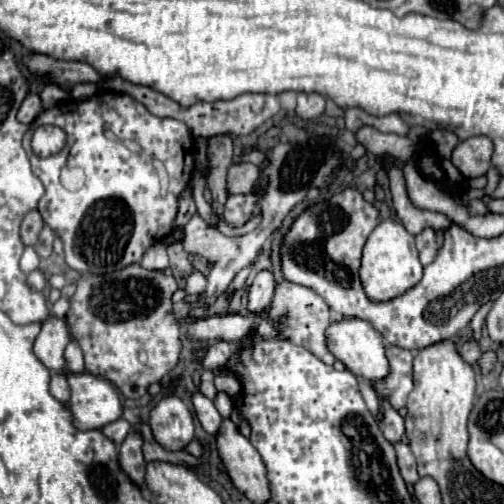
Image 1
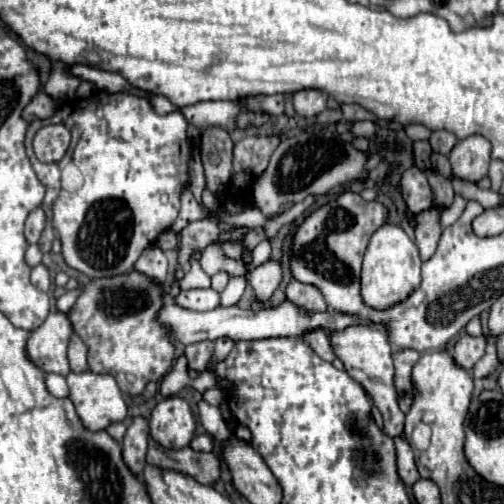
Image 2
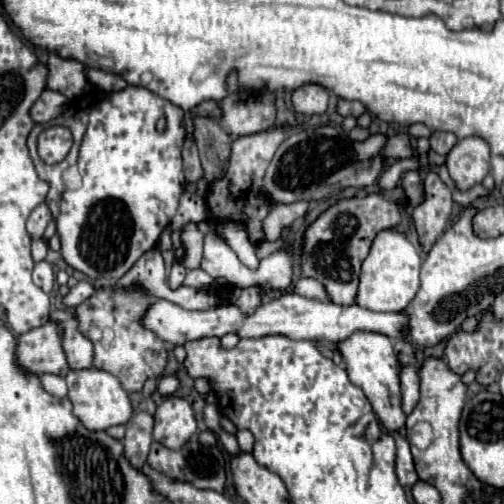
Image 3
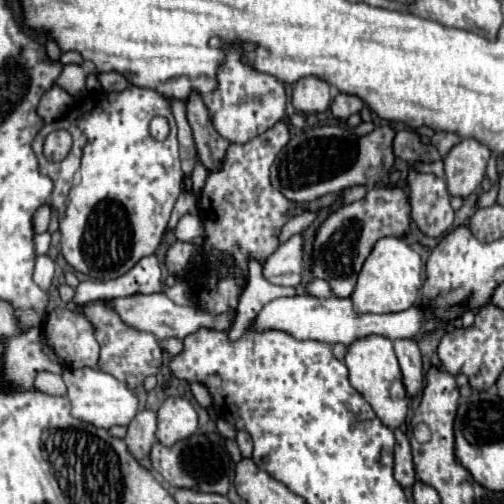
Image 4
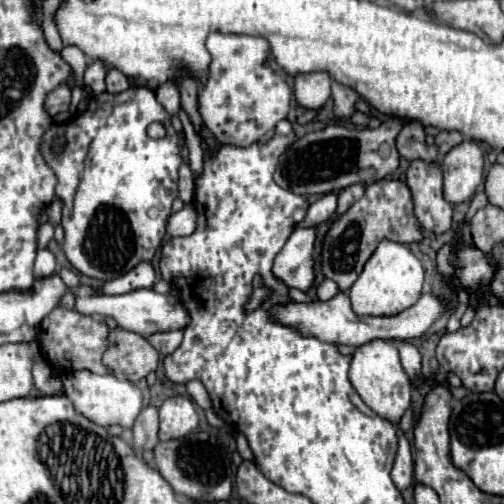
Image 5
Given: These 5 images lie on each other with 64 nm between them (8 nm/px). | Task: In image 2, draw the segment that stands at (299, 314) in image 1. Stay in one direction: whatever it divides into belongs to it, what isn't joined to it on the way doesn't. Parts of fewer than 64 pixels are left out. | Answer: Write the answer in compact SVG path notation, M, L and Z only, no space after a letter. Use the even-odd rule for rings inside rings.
M288 282L286 286L286 300L292 300L294 304L300 304L300 308L312 308L312 312L324 312L326 300L320 294L320 290L312 284L302 284L302 282ZM308 332L308 336L300 336L322 360L326 362L334 362L336 354L332 352L330 340L328 340L328 332Z

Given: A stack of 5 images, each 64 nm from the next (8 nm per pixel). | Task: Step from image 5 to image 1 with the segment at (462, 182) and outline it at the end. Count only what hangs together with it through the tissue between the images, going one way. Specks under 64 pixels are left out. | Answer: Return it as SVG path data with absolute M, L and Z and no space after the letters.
M472 136L460 142L452 152L452 164L464 174L464 178L484 176L490 168L492 140L486 136Z

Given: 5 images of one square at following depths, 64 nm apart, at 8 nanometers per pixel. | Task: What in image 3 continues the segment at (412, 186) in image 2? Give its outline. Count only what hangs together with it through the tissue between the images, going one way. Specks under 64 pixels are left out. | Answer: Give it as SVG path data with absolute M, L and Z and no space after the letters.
M406 172L402 176L402 188L406 192L406 198L408 198L408 206L410 208L416 208L418 204L424 202L424 184L422 184L422 176L420 172Z

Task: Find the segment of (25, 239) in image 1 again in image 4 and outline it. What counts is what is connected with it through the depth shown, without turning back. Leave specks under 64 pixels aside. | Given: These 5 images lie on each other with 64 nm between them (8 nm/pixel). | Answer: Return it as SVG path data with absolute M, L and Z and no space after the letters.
M44 204L44 206L40 206L34 212L34 216L32 216L32 228L34 228L36 234L42 234L42 232L48 230L48 224L50 224L50 206Z

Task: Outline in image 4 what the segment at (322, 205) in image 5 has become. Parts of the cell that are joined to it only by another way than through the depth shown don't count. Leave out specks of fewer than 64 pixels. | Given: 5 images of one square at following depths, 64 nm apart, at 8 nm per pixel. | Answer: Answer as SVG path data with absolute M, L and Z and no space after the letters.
M304 212L304 214L300 214L300 216L292 218L292 220L288 220L288 222L284 224L284 228L280 230L280 244L284 244L290 236L294 236L294 234L302 232L304 228L308 228L308 226L312 224L314 218L316 218L316 214L312 214L312 212Z

